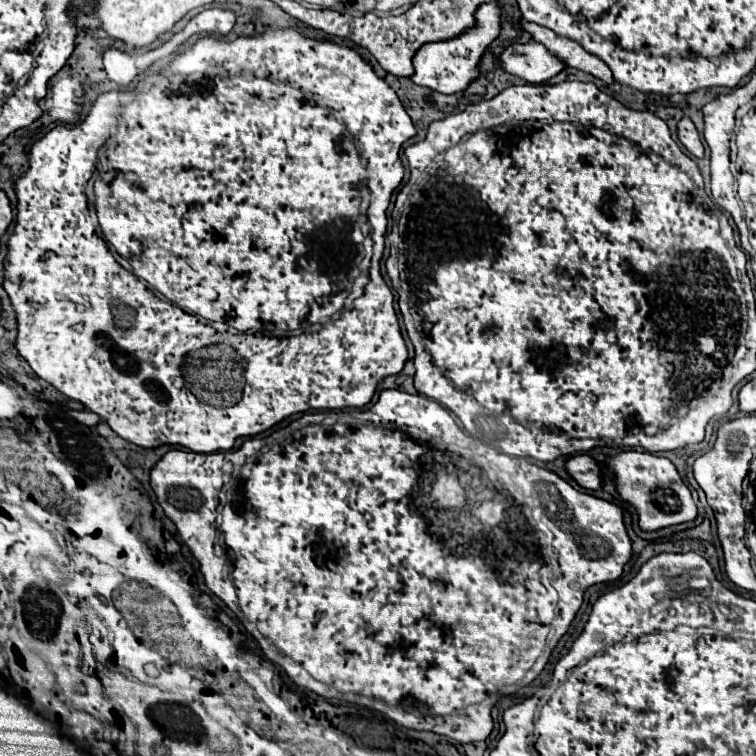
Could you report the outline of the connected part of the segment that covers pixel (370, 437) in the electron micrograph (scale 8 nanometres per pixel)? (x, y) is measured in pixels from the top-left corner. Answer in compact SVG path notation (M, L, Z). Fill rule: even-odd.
M386 389L380 393L380 399L372 409L352 415L354 421L350 421L350 413L306 413L290 425L274 431L266 439L248 439L238 451L200 455L192 451L172 449L156 463L150 479L160 507L176 523L182 541L200 561L200 571L204 573L208 589L216 593L236 613L238 619L246 617L246 621L250 621L250 625L258 629L256 641L272 663L290 669L290 673L294 673L294 665L302 665L298 667L302 673L294 673L294 677L298 677L298 686L308 685L302 688L326 699L337 698L368 710L380 711L408 729L432 731L444 737L452 737L460 743L478 743L492 733L494 723L491 711L504 689L510 685L518 685L520 681L519 688L527 686L544 669L552 649L568 631L576 611L580 609L586 589L590 585L614 581L616 577L620 577L622 567L632 557L632 547L618 505L582 493L560 479L556 473L536 464L550 461L514 457L494 447L494 443L488 445L486 441L472 437L452 411L448 411L440 403L434 403L430 397L418 394L410 395L398 389ZM224 495L226 501L222 509L222 523L216 525L216 509ZM210 527L214 529L214 535L208 533ZM550 545L554 547L558 561L558 571L555 572L546 551L552 549Z

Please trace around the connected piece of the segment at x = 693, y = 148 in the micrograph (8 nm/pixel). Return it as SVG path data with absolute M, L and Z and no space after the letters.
M682 117L680 123L678 123L678 139L694 157L700 159L704 155L704 147L702 147L700 135L698 135L694 123L688 117Z

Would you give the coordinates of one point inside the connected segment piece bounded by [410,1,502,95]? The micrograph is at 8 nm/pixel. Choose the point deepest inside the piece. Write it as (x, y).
(448, 67)

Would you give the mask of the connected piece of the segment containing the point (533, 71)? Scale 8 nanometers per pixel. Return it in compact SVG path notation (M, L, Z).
M536 41L526 45L518 45L518 43L510 45L500 55L500 65L508 73L528 83L544 83L566 67L562 59L558 59L542 43L536 43Z

